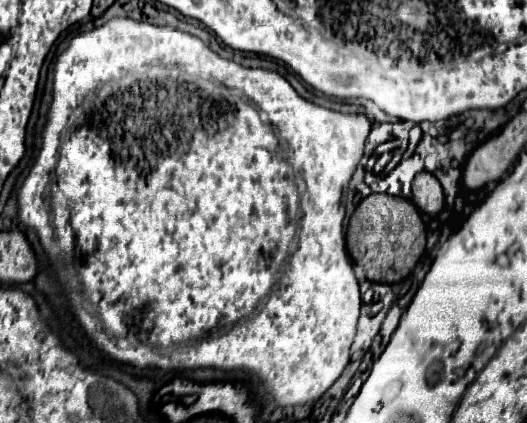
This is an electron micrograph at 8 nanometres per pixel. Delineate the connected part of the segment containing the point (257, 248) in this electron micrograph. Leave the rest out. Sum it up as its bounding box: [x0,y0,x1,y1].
[18,18,372,406]

